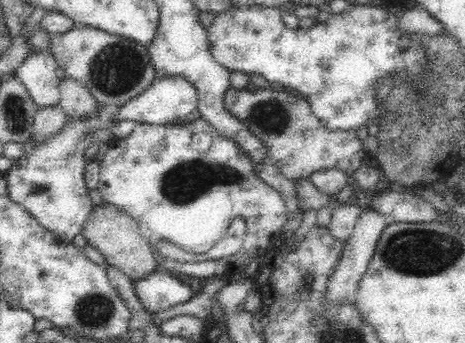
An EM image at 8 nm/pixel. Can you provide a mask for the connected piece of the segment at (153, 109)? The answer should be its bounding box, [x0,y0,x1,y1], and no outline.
[117,76,198,125]

